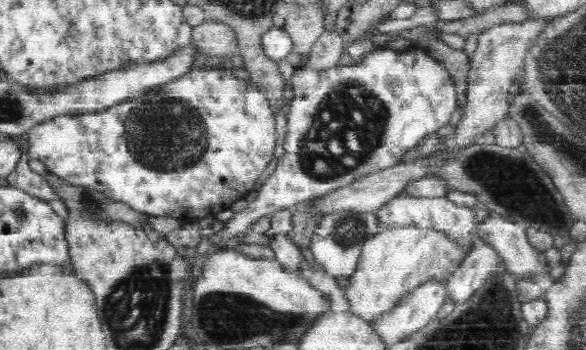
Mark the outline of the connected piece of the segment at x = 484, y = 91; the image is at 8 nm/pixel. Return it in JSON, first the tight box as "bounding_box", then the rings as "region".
{"bounding_box":[452,18,548,148],"region":[[[527,18],[520,23],[501,23],[488,29],[481,29],[477,47],[470,56],[467,104],[454,128],[452,145],[464,148],[481,141],[482,134],[492,130],[496,122],[510,115],[508,110],[512,97],[509,88],[513,84],[513,78],[523,69],[527,50],[533,46],[548,23],[541,18]]]}

